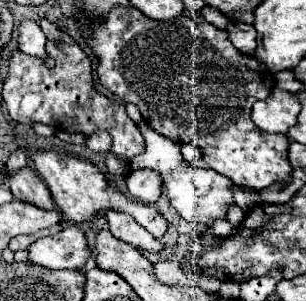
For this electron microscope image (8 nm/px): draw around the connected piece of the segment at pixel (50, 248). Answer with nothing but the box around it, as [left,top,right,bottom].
[29,225,89,269]

